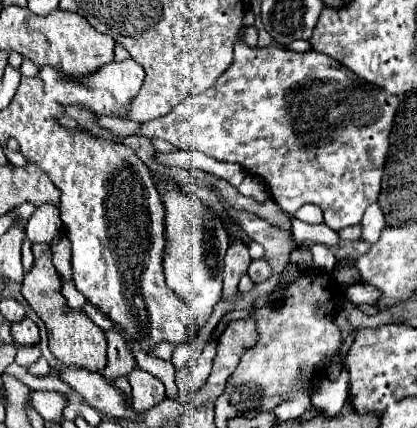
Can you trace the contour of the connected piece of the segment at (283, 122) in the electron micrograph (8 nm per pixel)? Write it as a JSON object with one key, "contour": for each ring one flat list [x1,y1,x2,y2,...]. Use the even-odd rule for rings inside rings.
{"contour":[[241,31,238,39,236,39,236,45,234,45,234,63,228,67,228,71,224,71,218,77,218,81,208,91,204,91,200,95,194,95,194,97,188,97,188,99,184,99,184,103,176,105,168,115,144,123,142,129,140,129,140,135,166,139,174,147,178,147,178,149,200,151,200,153,206,153,206,155,218,159,218,161,240,163,244,169,252,171,254,175,260,175,270,185,270,195,274,195,274,201,278,205,282,201,280,207,284,211,296,211,304,203,314,203,314,205,318,205,324,211,324,223,326,225,334,225,334,227,340,229,340,227,348,227,348,225,360,223,366,207,378,201,380,181,382,181,382,167,384,167,384,161,386,161,388,147,390,147,388,137,390,137,390,129,392,129,392,121,394,121,398,103,400,103,400,99,396,95,388,95,384,89,378,89,378,87,374,87,374,85,370,85,366,81,360,81,350,69,342,67,340,63,334,63,328,55,322,55,322,53,316,53,316,51,294,53,294,51,280,49,280,47,250,49,250,47,246,47]]}

